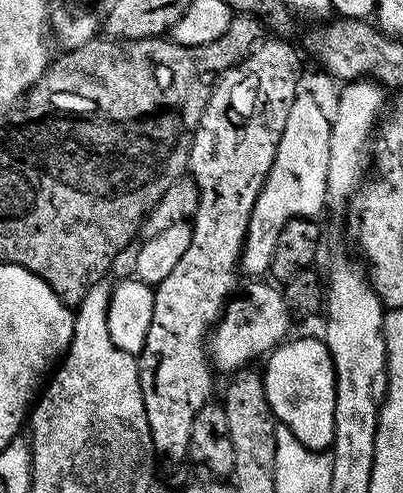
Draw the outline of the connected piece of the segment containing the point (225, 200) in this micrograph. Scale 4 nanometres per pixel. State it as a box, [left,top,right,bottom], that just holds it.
[137,40,301,461]

